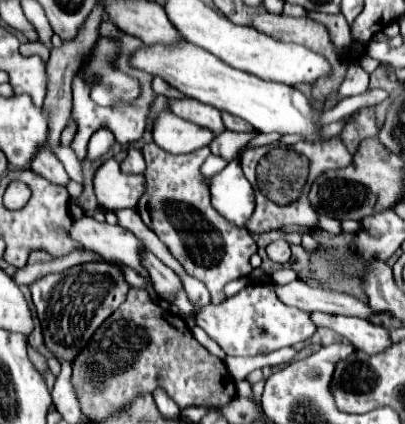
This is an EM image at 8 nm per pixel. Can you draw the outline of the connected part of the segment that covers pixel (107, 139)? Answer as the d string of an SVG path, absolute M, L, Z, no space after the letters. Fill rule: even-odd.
M107 129L95 131L95 133L91 135L91 139L89 139L87 159L89 159L89 161L97 161L97 159L105 157L105 155L111 151L113 145L115 145L115 137L111 135L111 131L107 131Z

